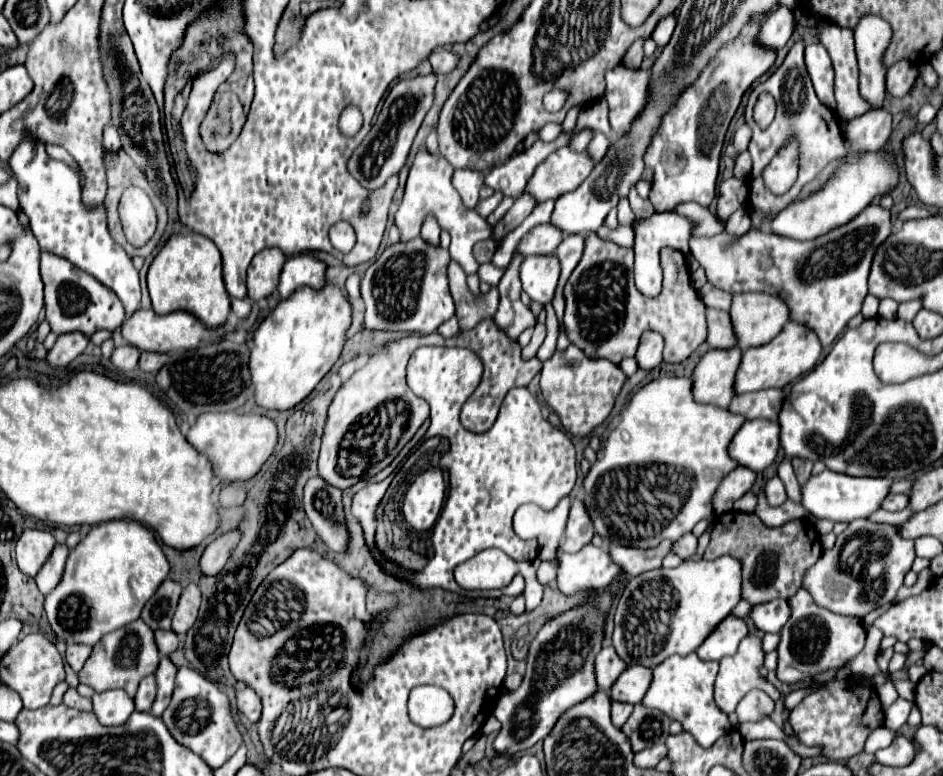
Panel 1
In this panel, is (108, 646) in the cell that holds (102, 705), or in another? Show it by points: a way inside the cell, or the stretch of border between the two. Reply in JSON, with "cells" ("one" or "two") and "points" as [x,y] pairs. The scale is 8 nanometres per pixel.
{"cells":"two","points":[[96,693],[106,692],[107,690],[112,689],[121,689],[127,692],[127,694],[132,699],[134,699]]}

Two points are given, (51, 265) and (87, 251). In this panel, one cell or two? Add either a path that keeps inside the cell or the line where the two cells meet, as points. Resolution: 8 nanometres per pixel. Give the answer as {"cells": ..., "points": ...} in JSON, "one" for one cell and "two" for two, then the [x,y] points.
{"cells":"two","points":[[42,251],[47,251],[65,260],[69,260],[74,267],[94,276],[103,286],[115,292],[125,309],[126,318]]}

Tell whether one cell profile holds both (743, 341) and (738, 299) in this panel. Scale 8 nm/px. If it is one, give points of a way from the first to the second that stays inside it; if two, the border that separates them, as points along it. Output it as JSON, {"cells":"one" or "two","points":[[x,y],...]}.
{"cells":"one","points":[[746,320]]}

